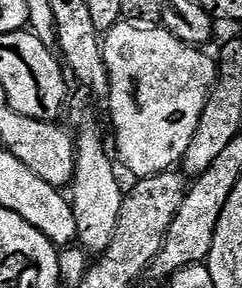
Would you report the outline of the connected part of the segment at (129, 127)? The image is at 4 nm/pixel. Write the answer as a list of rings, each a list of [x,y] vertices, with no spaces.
[[[119,22],[117,26],[111,28],[105,33],[102,41],[102,53],[104,54],[104,62],[108,66],[108,78],[110,79],[109,101],[112,102],[112,120],[114,122],[114,140],[112,136],[112,144],[118,147],[117,159],[122,159],[121,167],[134,175],[134,178],[143,176],[155,176],[161,172],[169,172],[175,166],[181,165],[184,154],[188,150],[188,146],[192,142],[192,134],[196,134],[198,123],[200,122],[200,114],[204,114],[204,106],[210,97],[210,91],[214,88],[214,82],[218,79],[218,65],[215,57],[205,56],[201,47],[193,44],[185,44],[180,42],[180,38],[176,38],[165,26],[139,26],[129,22]]]

